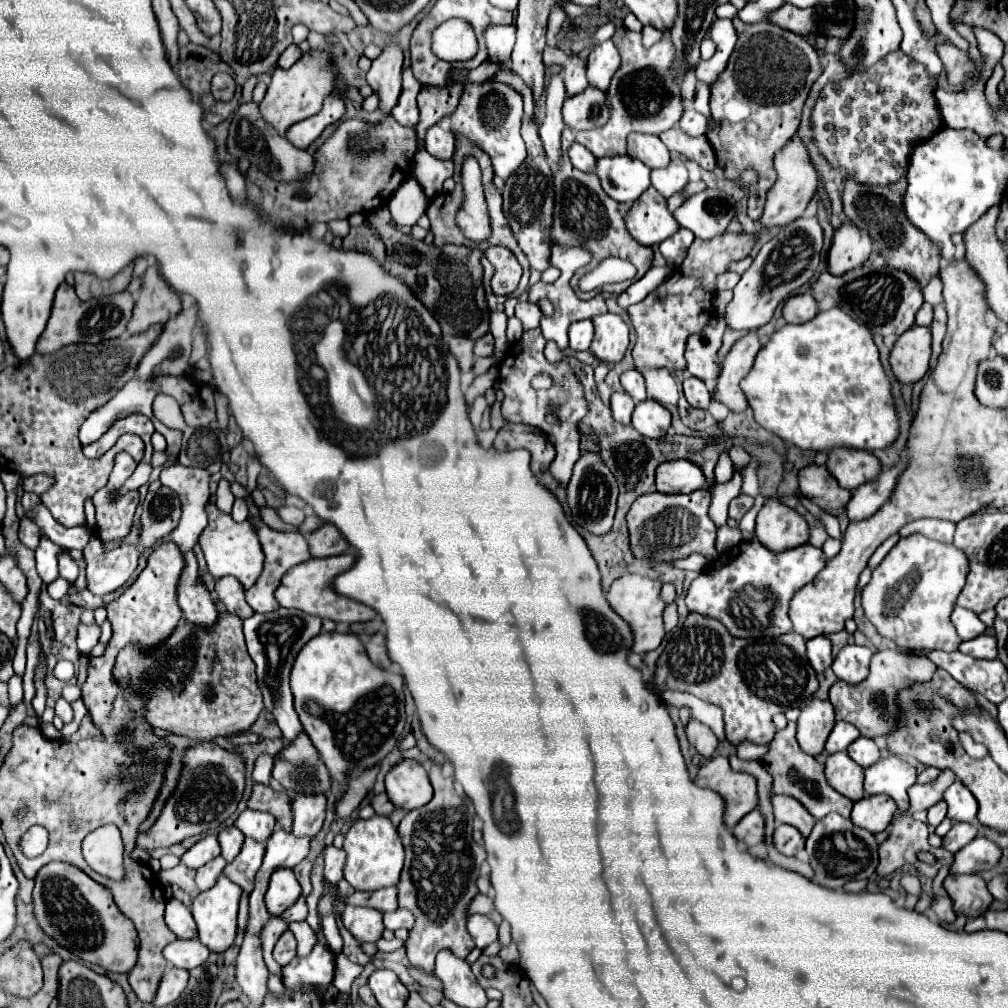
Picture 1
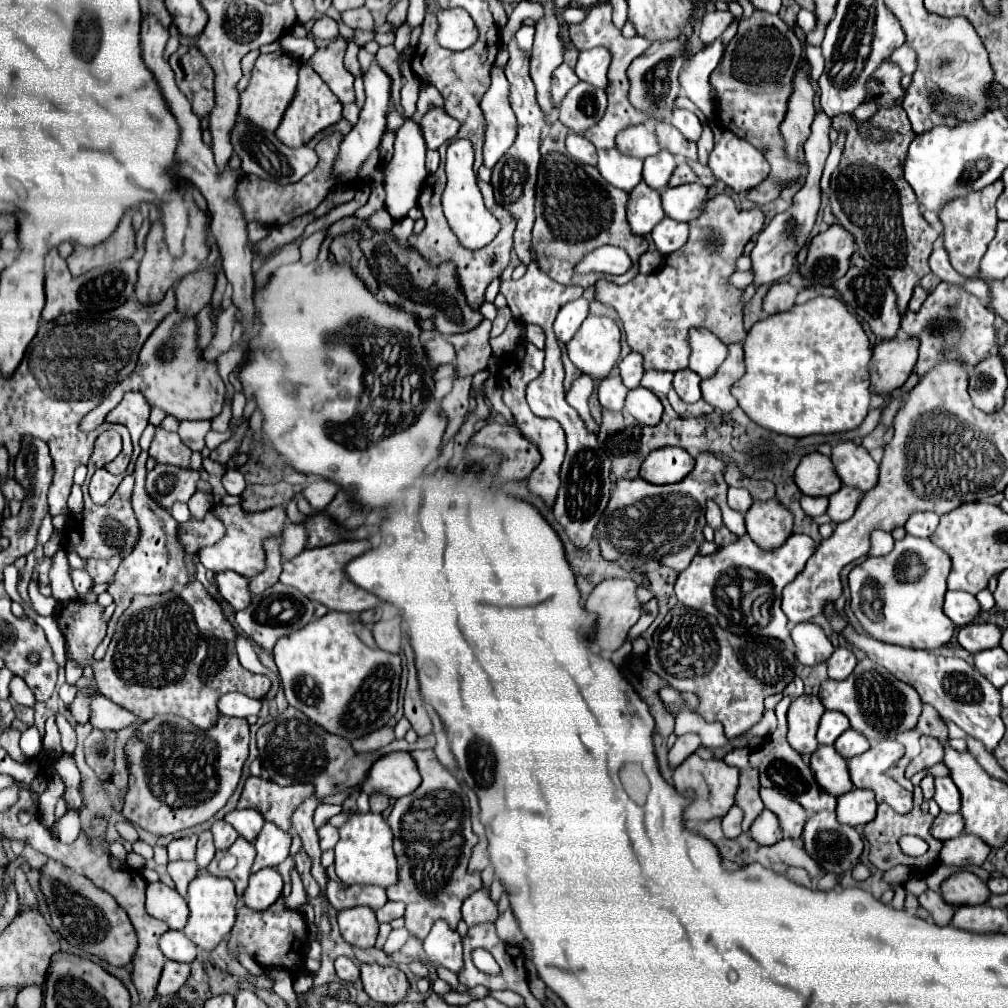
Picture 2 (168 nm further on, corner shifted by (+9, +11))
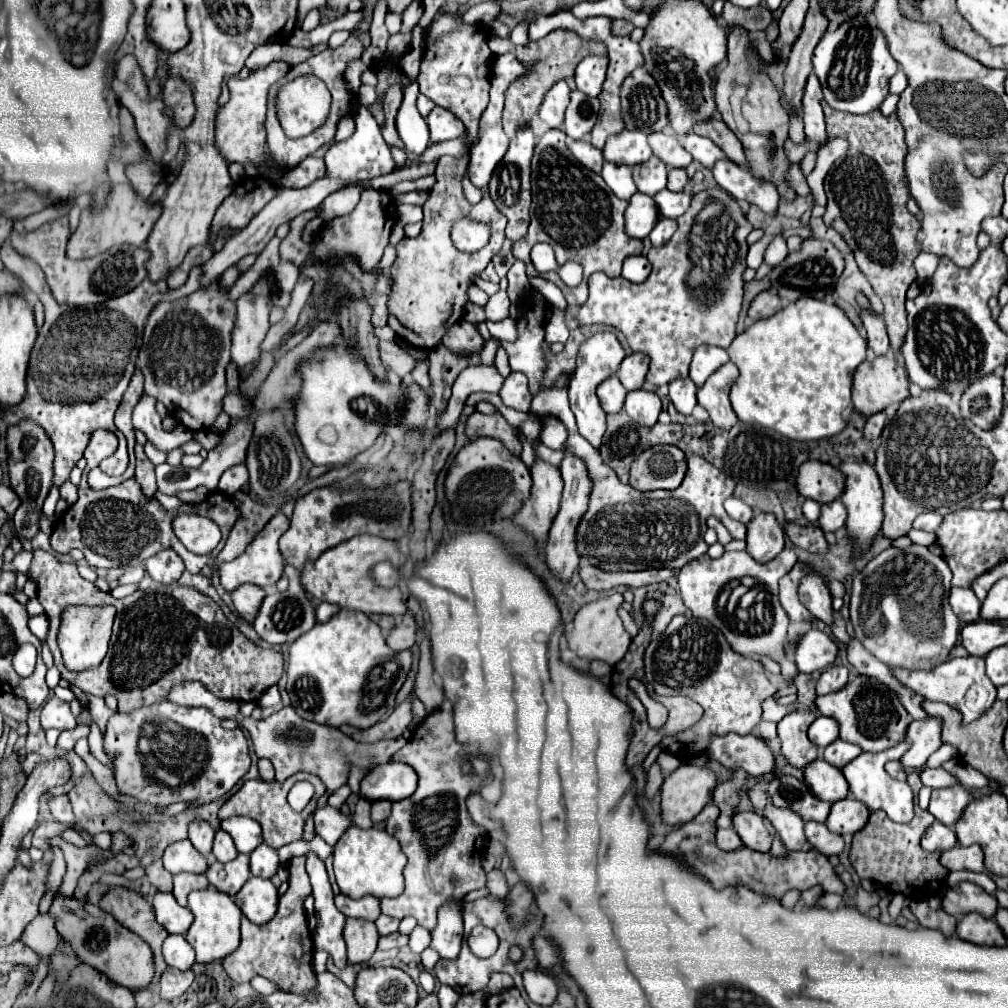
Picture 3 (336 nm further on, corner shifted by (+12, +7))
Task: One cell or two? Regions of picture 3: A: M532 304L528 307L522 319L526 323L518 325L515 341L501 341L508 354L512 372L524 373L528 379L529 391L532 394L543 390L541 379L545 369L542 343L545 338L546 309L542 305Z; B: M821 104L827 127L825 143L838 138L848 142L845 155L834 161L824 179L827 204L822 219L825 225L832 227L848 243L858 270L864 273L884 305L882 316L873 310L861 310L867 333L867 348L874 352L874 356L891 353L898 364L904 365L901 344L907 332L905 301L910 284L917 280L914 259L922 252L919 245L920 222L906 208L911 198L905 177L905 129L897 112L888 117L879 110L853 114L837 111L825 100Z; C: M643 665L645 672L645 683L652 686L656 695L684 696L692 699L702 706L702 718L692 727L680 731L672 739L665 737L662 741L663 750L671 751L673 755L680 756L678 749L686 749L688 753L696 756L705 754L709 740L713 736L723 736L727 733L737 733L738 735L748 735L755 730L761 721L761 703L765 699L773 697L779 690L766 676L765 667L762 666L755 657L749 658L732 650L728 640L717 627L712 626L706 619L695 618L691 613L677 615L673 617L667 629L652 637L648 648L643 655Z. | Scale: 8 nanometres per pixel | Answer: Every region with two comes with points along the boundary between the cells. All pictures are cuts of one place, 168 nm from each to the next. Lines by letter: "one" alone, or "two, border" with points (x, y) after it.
A: one
B: two, border (880, 317), (885, 323), (891, 352)
C: one

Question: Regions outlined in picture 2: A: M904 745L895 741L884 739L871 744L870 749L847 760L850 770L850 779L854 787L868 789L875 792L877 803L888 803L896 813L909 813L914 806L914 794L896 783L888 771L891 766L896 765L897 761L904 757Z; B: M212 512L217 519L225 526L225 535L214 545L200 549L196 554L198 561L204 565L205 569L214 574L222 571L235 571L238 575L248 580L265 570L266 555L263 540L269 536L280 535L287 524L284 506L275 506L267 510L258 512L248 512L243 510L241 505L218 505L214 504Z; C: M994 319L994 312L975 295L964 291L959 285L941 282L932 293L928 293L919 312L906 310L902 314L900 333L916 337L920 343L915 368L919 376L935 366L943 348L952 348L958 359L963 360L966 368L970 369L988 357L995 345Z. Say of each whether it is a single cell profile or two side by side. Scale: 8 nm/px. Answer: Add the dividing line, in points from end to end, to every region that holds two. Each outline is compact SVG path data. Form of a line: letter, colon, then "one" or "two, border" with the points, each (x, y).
A: one
B: one
C: one

